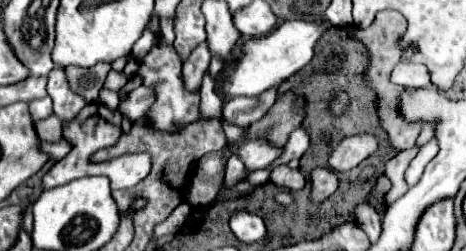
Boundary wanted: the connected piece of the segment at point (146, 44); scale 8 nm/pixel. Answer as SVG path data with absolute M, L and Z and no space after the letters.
M145 28L142 36L134 44L131 54L136 60L142 60L154 45L155 36L148 28Z

